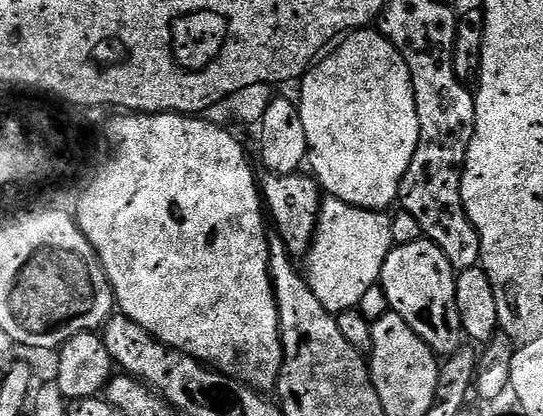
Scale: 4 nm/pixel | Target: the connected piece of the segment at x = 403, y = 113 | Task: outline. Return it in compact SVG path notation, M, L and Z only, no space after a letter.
M359 29L347 34L302 76L300 86L302 96L297 96L296 102L310 146L308 167L311 167L309 170L318 180L321 190L329 198L360 209L385 212L393 208L399 202L398 190L420 141L412 73L408 73L408 65L404 57L400 57L396 45L392 45L392 41L385 39L377 29Z

